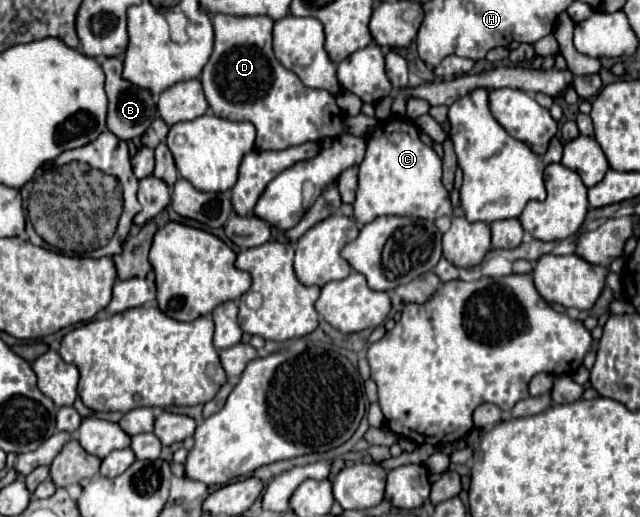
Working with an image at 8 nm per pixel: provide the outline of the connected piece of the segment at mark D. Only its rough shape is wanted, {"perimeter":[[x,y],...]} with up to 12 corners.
{"perimeter":[[214,16],[200,82],[254,150],[342,134],[342,110],[272,52],[266,16]]}

